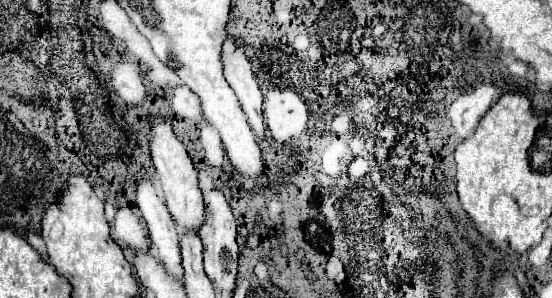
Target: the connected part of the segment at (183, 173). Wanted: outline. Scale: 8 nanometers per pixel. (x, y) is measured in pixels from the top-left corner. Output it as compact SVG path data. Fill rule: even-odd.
M149 117L151 133L149 133L149 151L151 151L151 161L157 169L159 183L163 187L167 207L181 227L181 231L197 231L203 223L203 197L197 187L197 169L191 163L191 157L187 155L183 143L175 137L173 127L161 119L161 117Z

